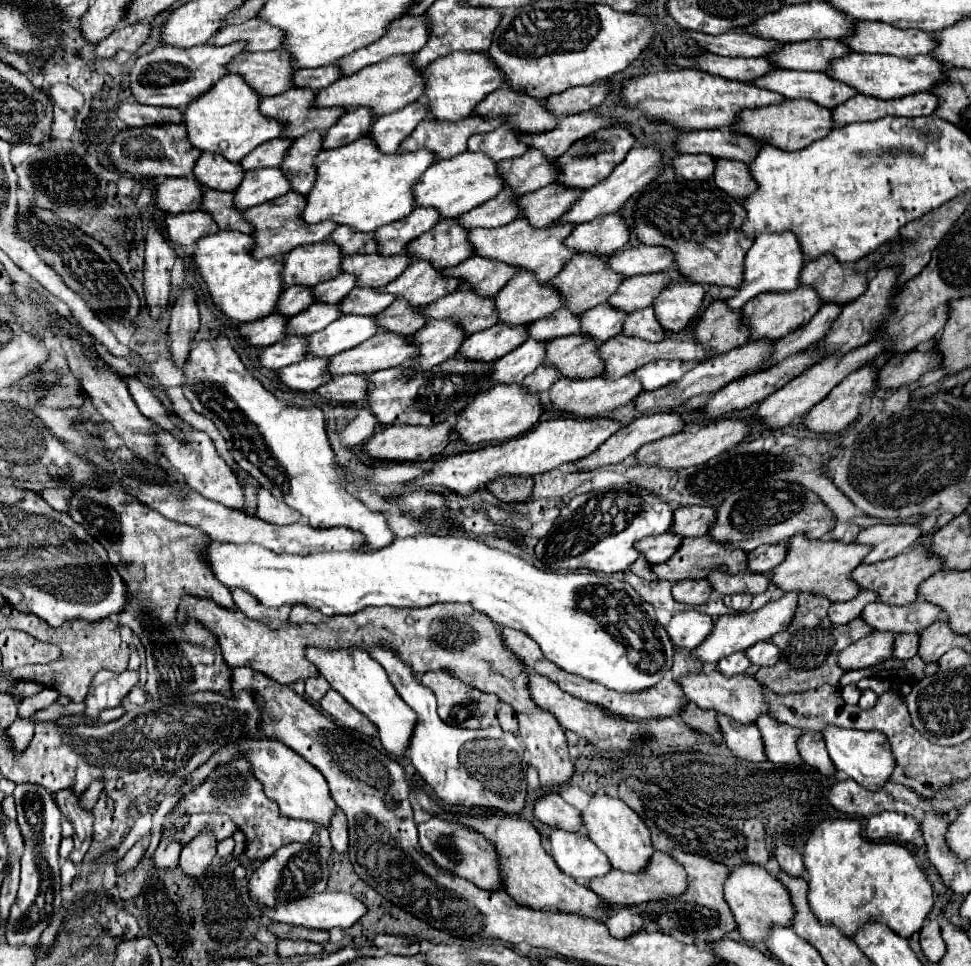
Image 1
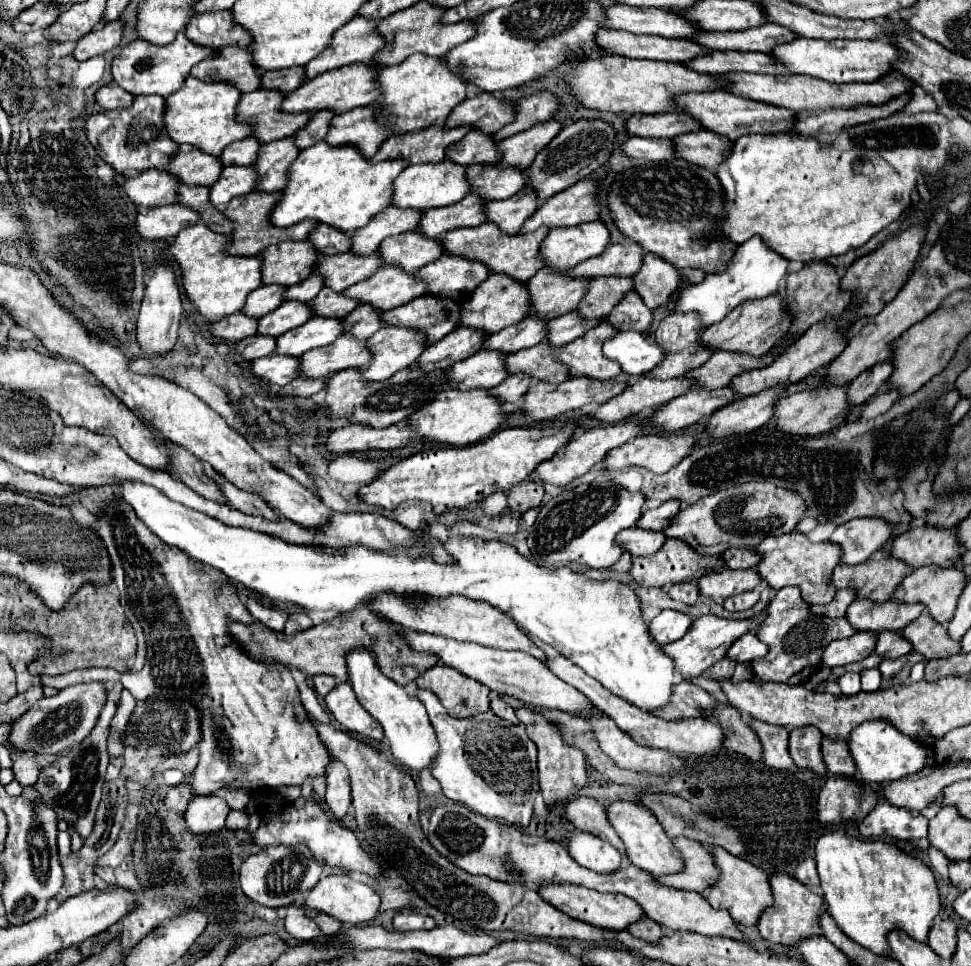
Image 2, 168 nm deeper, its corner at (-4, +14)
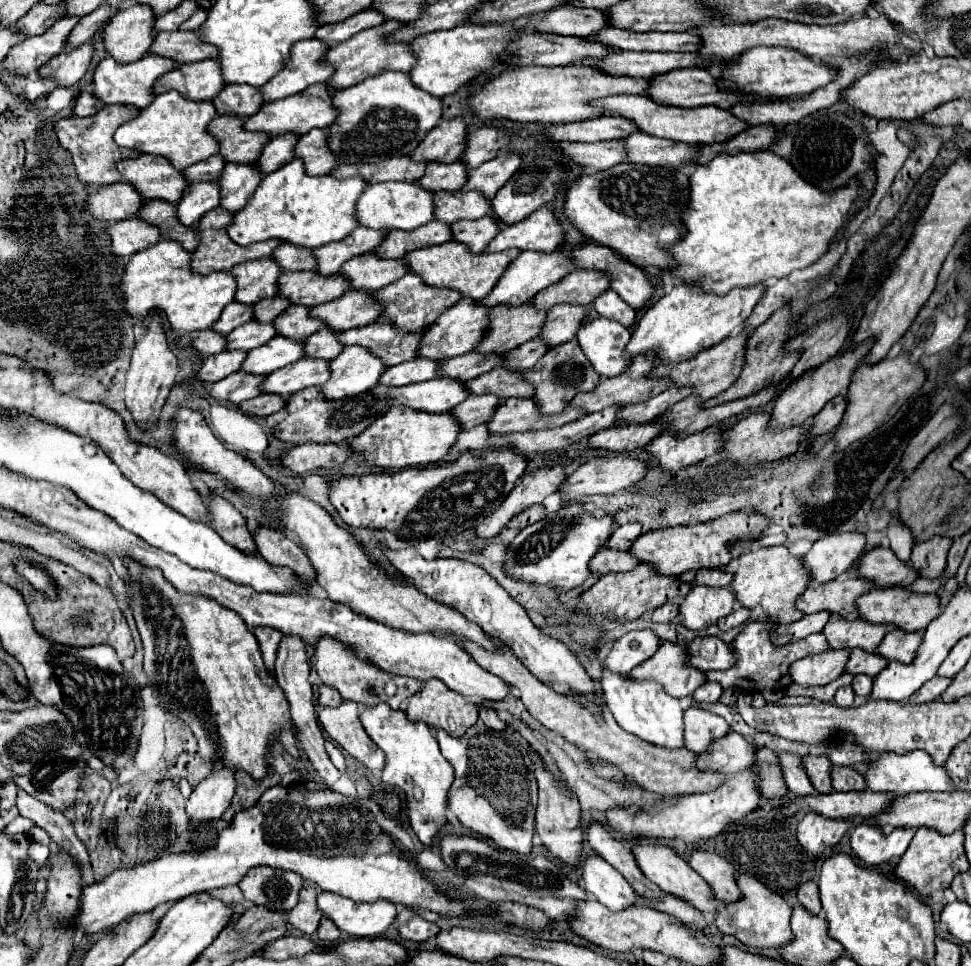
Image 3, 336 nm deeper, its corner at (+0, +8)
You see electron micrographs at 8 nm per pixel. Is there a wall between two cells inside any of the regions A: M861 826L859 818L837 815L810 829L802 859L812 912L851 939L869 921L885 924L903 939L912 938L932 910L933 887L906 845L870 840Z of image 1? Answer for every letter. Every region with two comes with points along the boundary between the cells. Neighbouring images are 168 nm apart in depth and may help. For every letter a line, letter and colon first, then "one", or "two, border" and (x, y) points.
A: one

